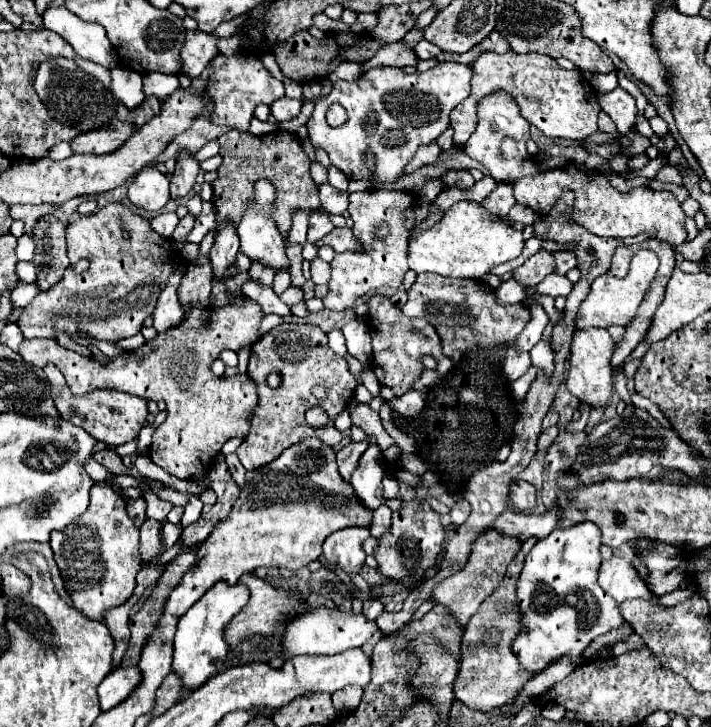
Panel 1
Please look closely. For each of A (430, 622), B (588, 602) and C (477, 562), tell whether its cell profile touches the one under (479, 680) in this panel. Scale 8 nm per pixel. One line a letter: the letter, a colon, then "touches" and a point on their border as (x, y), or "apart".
A: touches (460, 645)
B: touches (517, 614)
C: touches (496, 586)

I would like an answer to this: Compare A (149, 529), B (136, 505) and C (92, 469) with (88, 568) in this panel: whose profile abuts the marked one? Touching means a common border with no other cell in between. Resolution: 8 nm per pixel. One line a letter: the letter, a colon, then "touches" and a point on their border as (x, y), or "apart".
A: touches (139, 545)
B: touches (129, 515)
C: touches (103, 481)

